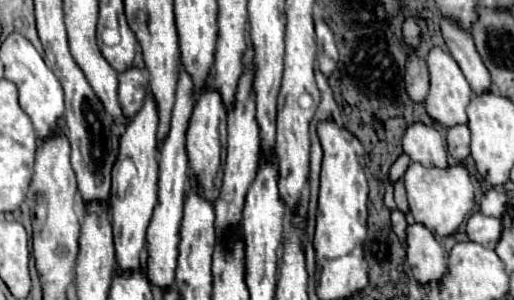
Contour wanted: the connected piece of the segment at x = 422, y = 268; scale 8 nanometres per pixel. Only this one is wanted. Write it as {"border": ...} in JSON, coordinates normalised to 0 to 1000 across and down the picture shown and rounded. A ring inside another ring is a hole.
{"border":[[[802,743],[790,757],[790,810],[794,810],[794,877],[802,890],[805,923],[817,943],[856,937],[856,923],[864,923],[868,863],[840,770],[821,743]]]}

